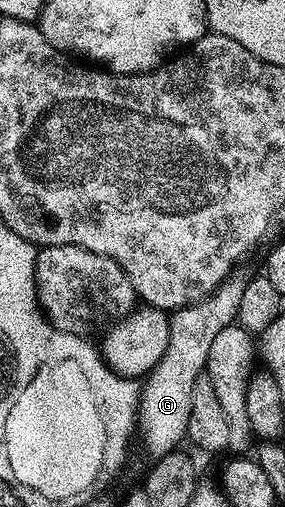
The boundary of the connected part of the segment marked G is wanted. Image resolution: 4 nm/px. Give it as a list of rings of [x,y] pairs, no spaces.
[[[229,280],[219,287],[212,295],[204,298],[201,302],[186,305],[183,309],[175,311],[170,321],[170,344],[166,348],[166,356],[158,360],[158,364],[147,378],[143,381],[140,406],[139,406],[139,429],[144,432],[145,442],[152,448],[153,455],[168,454],[177,449],[188,437],[188,425],[190,424],[190,408],[192,407],[192,393],[196,387],[196,381],[202,377],[207,368],[207,357],[214,340],[221,340],[223,330],[228,325],[236,322],[238,303],[242,301],[244,282]]]

